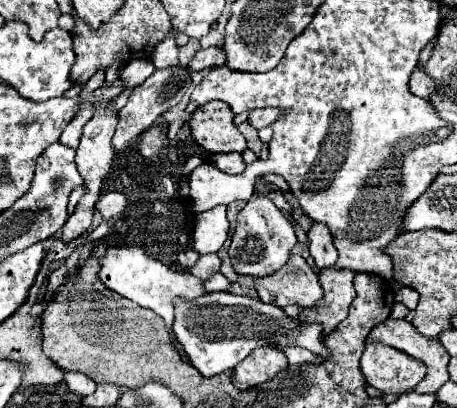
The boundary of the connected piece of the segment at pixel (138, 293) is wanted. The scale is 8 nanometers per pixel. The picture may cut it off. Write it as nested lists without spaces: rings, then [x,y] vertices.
[[[132,245],[132,247],[112,247],[108,249],[106,257],[102,259],[102,269],[100,269],[100,279],[104,281],[104,285],[128,299],[132,299],[134,303],[142,305],[142,307],[148,307],[148,309],[154,309],[164,321],[166,321],[166,327],[172,335],[172,321],[174,321],[174,307],[172,307],[172,297],[176,295],[184,295],[188,299],[194,299],[198,295],[206,291],[230,291],[232,283],[222,275],[222,273],[214,273],[210,279],[206,281],[200,281],[198,277],[190,275],[192,267],[196,265],[198,261],[198,255],[192,253],[192,251],[180,251],[178,253],[178,265],[182,267],[182,271],[174,271],[170,269],[166,263],[150,257],[140,245]]]

